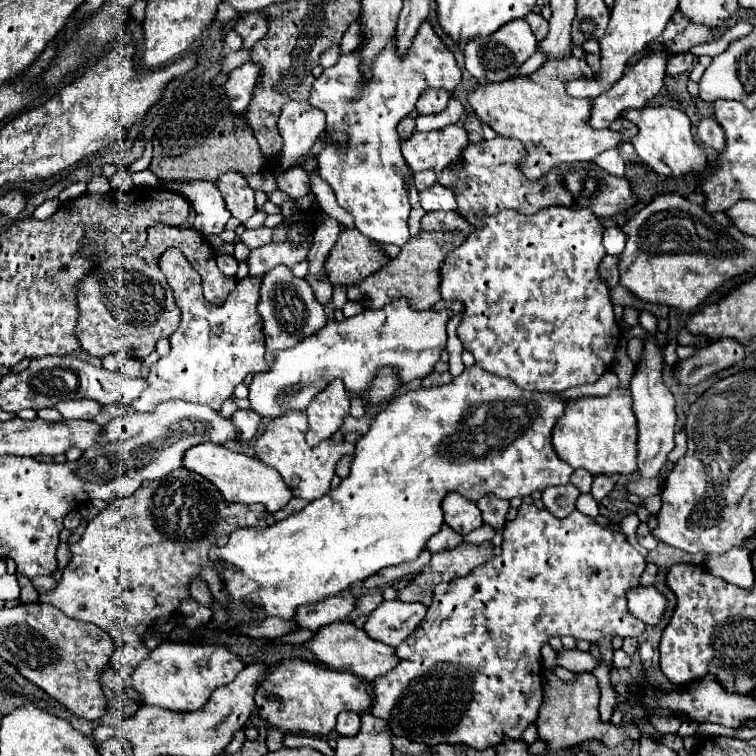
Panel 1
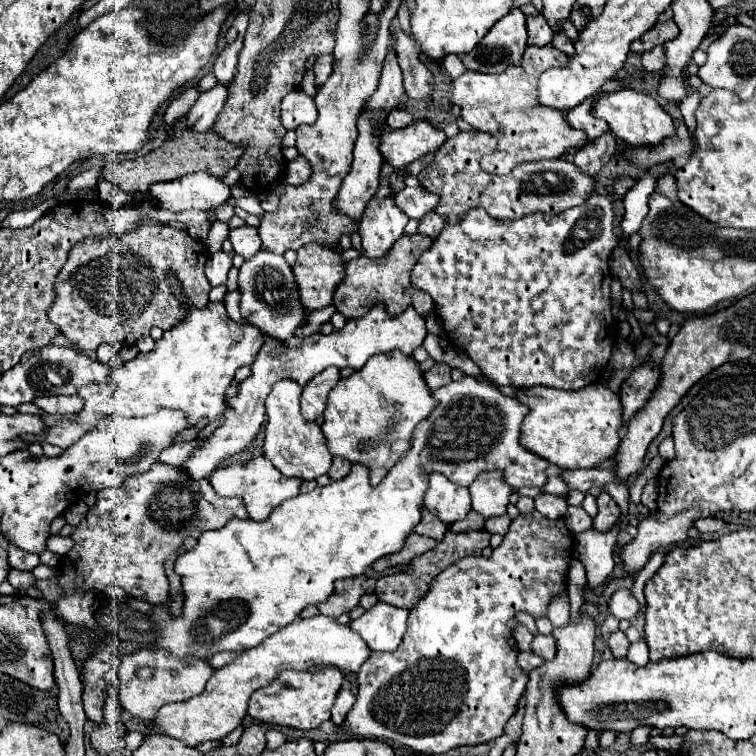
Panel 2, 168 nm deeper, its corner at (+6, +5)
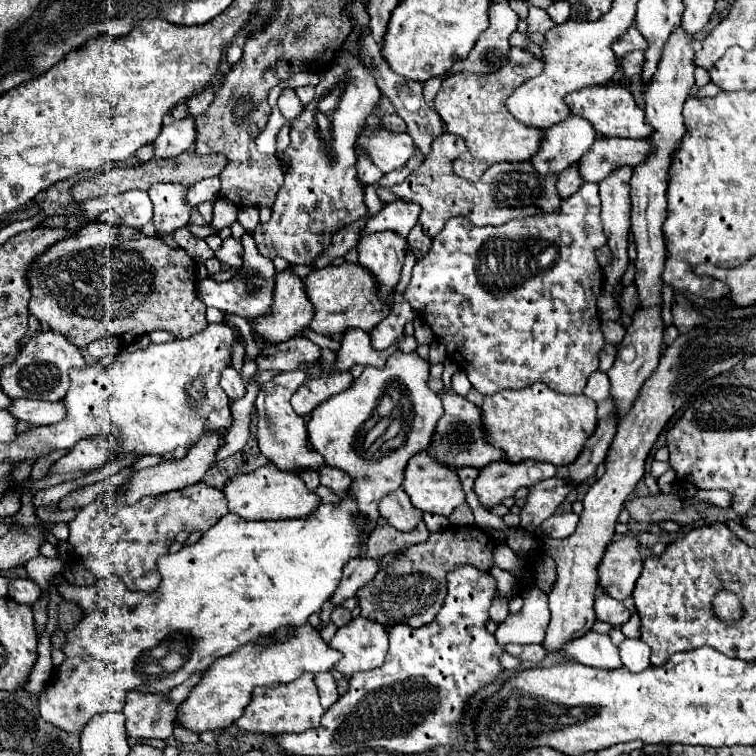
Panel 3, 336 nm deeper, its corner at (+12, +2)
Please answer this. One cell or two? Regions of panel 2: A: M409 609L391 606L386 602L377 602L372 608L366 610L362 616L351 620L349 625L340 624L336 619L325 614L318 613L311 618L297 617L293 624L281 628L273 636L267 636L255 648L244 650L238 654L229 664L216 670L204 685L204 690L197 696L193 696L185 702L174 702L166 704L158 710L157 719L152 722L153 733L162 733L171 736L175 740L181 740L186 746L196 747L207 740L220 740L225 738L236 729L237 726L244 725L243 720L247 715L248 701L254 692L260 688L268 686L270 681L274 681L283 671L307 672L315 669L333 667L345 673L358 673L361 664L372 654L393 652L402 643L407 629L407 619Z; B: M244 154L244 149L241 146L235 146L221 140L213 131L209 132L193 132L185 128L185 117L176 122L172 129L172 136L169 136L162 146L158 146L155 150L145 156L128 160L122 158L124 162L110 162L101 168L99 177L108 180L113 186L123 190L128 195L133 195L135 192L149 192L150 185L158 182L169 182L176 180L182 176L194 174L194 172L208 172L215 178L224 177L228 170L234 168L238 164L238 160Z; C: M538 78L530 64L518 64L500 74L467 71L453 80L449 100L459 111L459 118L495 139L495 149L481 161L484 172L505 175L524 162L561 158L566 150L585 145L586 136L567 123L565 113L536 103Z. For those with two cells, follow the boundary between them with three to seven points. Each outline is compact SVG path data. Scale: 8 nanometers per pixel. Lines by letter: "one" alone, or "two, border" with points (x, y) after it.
A: two, border (349, 624), (349, 627), (361, 638), (365, 646), (372, 653)
B: one
C: one

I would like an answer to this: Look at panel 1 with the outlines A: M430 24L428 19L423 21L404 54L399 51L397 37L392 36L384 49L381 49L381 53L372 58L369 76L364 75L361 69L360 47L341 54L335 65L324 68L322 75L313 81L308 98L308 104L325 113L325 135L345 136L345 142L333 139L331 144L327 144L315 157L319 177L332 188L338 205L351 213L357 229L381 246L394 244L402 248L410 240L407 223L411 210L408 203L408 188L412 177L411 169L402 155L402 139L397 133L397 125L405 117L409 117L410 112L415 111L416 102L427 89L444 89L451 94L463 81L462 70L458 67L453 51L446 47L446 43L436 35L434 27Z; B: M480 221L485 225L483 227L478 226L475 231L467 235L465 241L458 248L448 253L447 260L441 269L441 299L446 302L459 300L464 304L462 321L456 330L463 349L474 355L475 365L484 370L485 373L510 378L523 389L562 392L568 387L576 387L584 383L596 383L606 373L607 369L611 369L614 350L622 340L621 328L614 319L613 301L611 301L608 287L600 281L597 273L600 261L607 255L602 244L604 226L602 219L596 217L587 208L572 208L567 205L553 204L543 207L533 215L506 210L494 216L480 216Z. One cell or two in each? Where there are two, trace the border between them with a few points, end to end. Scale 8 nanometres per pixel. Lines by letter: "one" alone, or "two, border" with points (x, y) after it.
A: one
B: one

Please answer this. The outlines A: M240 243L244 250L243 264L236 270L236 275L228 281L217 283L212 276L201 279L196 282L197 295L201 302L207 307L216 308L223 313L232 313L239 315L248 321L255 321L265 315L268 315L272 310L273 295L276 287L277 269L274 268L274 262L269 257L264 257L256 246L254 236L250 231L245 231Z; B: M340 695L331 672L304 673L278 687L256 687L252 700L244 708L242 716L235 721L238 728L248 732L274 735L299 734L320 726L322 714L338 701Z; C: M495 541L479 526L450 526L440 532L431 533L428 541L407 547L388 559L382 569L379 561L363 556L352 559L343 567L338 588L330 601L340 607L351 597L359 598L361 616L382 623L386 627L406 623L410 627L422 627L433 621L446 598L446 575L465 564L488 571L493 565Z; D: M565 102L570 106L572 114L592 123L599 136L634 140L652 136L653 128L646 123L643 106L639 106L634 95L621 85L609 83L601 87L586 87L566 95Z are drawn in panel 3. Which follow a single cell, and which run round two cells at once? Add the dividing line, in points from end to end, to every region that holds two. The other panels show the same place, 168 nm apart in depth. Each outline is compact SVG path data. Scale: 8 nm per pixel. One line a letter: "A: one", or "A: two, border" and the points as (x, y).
A: one
B: two, border (315, 674), (316, 693), (319, 705), (324, 711)
C: two, border (379, 568), (371, 581), (356, 593), (357, 595)
D: one

